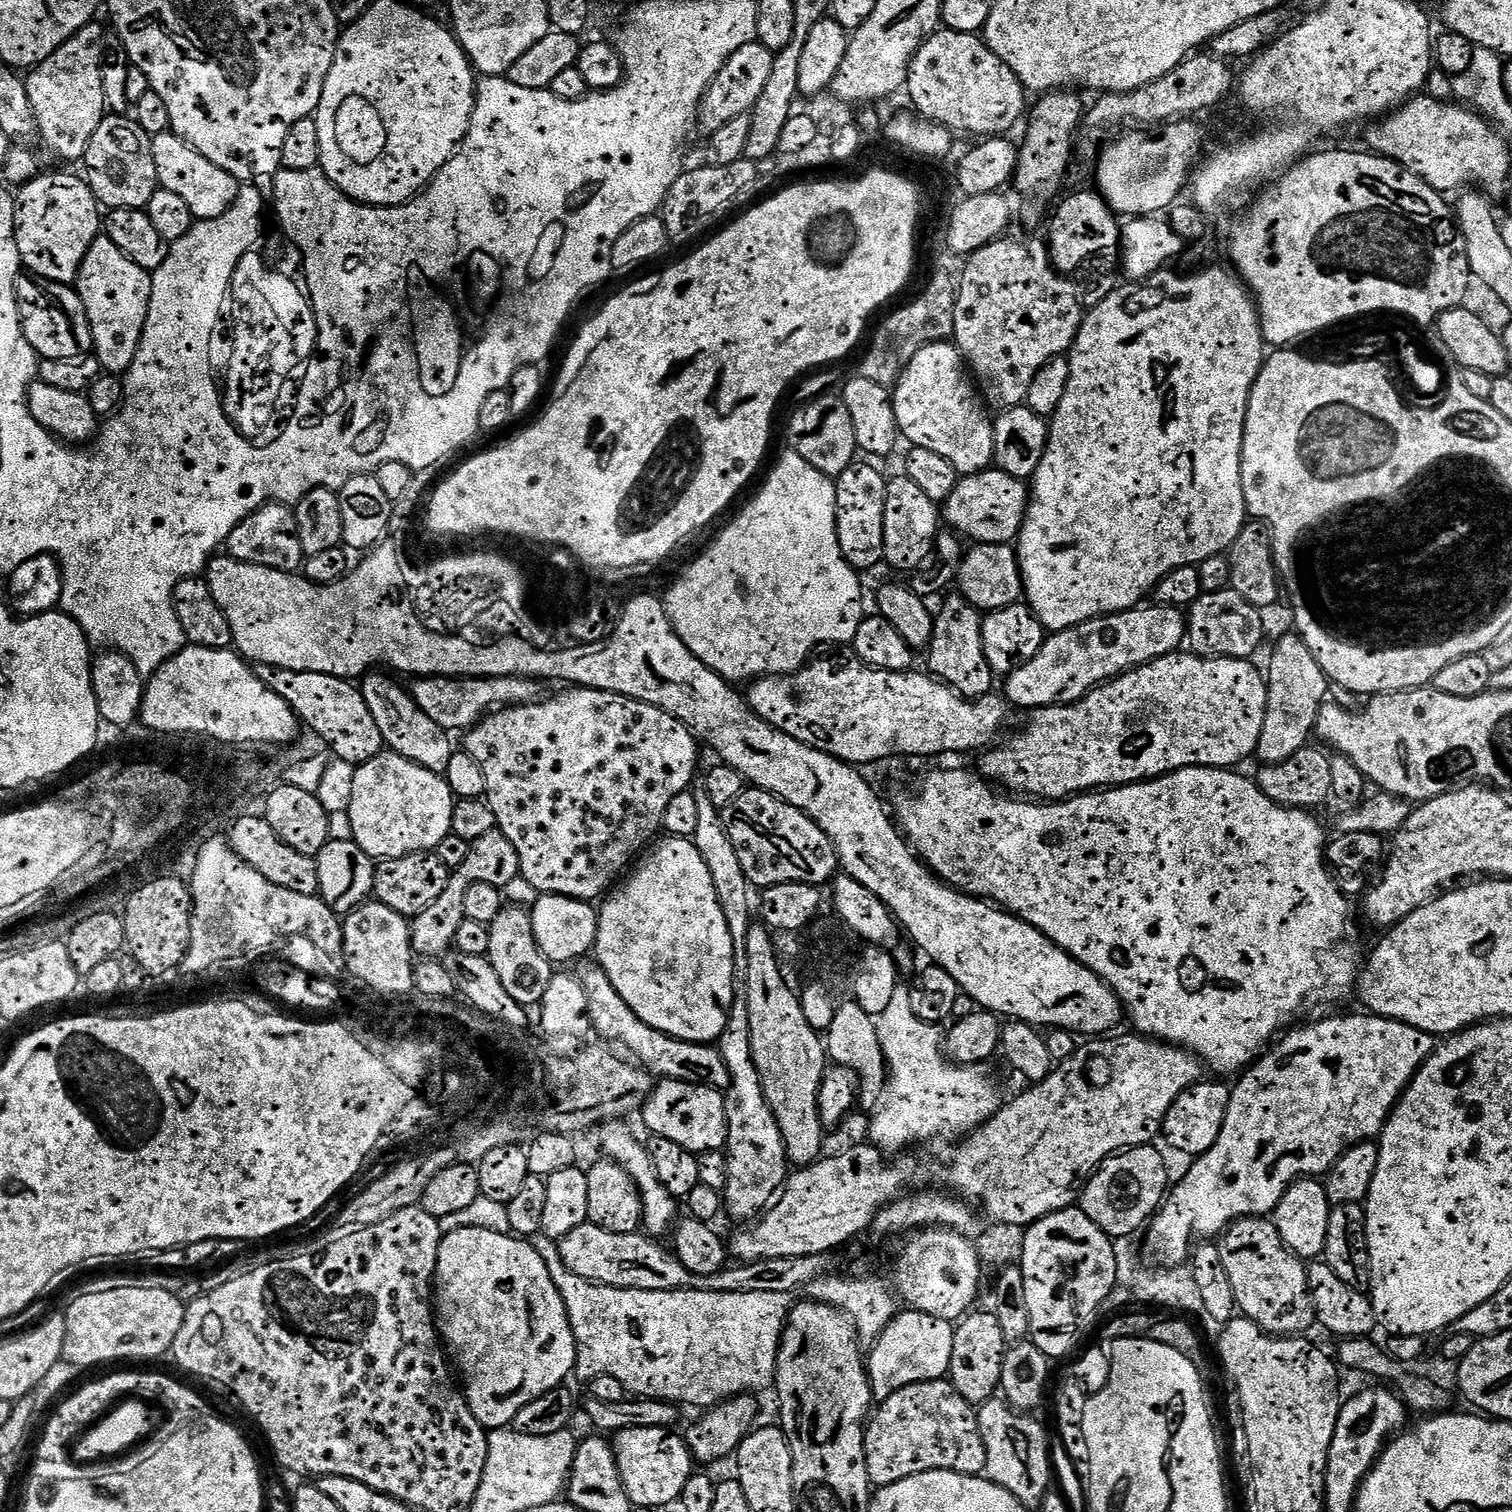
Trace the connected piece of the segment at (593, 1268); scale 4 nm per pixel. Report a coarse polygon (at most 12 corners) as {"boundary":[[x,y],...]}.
{"boundary":[[589,1222],[559,1240],[595,1284],[677,1292],[698,1280],[639,1231]]}

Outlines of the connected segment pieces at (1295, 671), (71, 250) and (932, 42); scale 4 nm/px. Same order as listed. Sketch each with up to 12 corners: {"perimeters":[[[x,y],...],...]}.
{"perimeters":[[[1294,632],[1266,667],[1255,759],[1307,747],[1330,683]],[[38,174],[15,193],[21,265],[76,279],[102,232],[87,179]],[[933,32],[908,67],[925,120],[1000,138],[1024,84],[971,32]]]}

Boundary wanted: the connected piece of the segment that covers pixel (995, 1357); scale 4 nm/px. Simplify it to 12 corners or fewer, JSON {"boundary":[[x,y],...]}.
{"boundary":[[992,1310],[955,1325],[947,1375],[979,1406],[1000,1385],[1006,1341]]}

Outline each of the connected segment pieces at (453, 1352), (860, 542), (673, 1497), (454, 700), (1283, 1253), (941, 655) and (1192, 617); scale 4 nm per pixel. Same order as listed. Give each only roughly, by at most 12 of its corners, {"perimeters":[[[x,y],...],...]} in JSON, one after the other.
{"perimeters":[[[445,1231],[434,1319],[474,1418],[504,1430],[573,1375],[527,1239]],[[853,462],[835,477],[836,529],[857,570],[884,560],[888,480]],[[663,1425],[613,1435],[629,1503],[676,1504],[694,1473],[687,1439]],[[420,678],[416,705],[445,733],[539,701],[531,678]],[[1260,1214],[1218,1244],[1227,1287],[1269,1334],[1314,1324],[1306,1264]],[[955,594],[935,613],[931,675],[972,698],[994,679],[981,609]],[[1229,586],[1187,609],[1195,655],[1255,657],[1264,620]]]}

